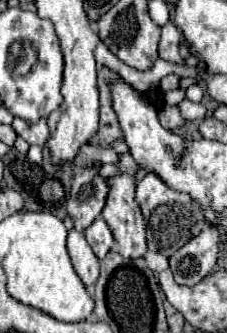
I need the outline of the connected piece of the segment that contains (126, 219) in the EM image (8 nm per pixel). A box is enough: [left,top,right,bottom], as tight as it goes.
[103,155,147,259]

